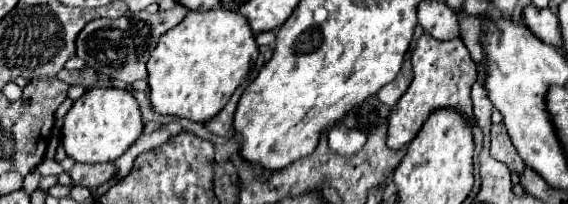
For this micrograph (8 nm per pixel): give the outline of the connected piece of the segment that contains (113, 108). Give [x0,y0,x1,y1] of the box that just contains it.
[62,87,144,163]

